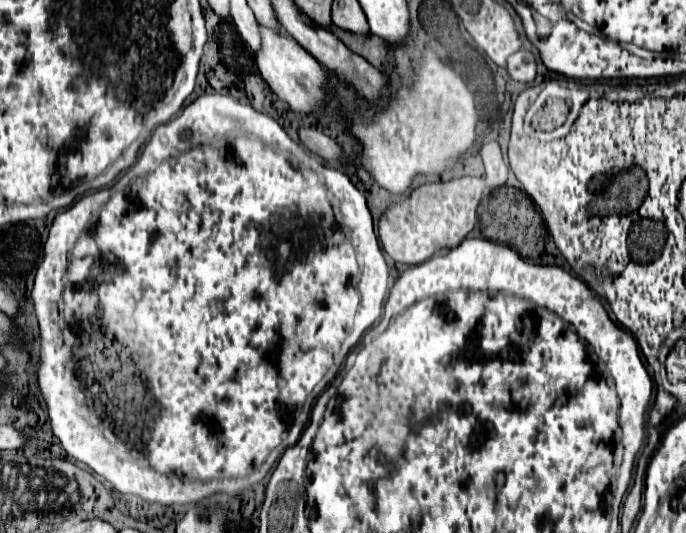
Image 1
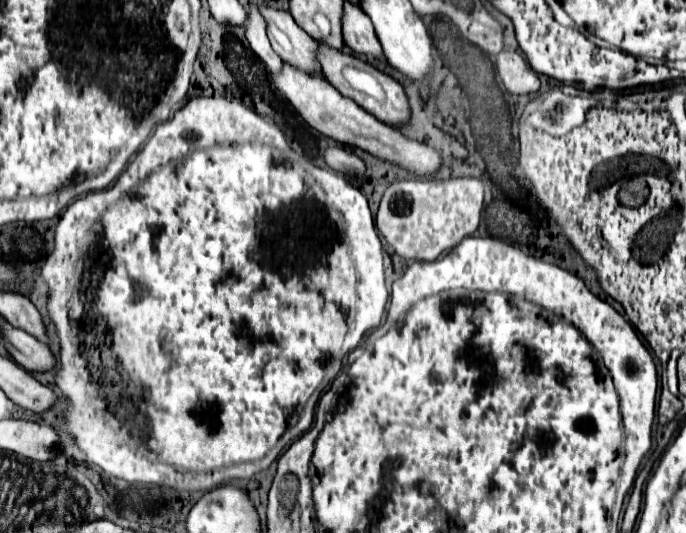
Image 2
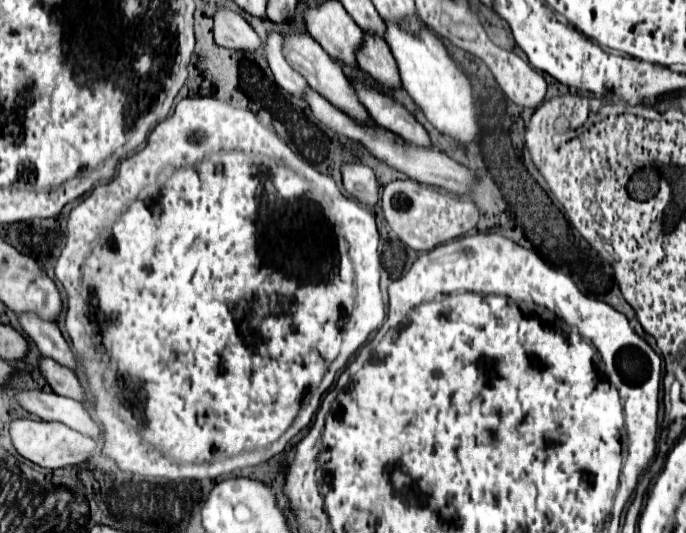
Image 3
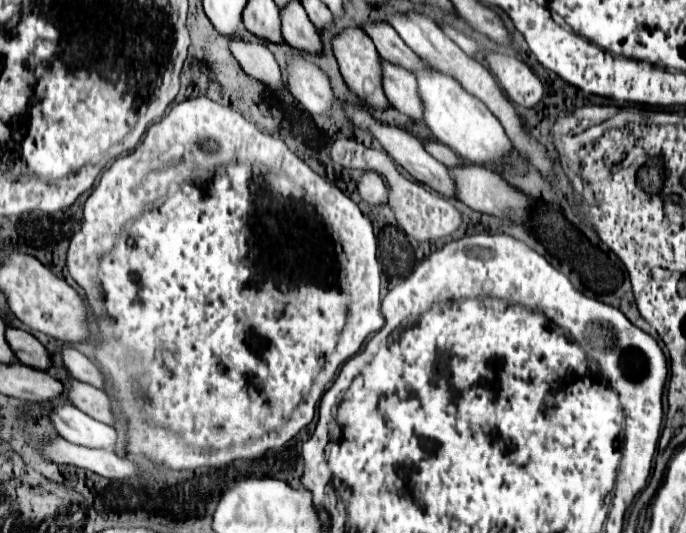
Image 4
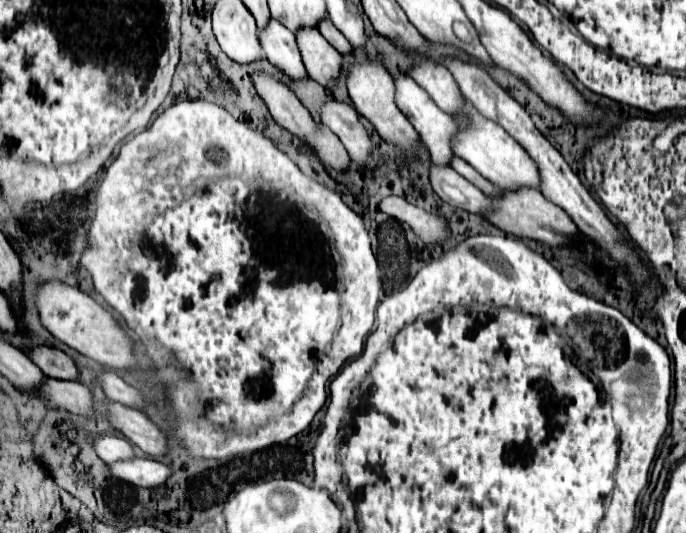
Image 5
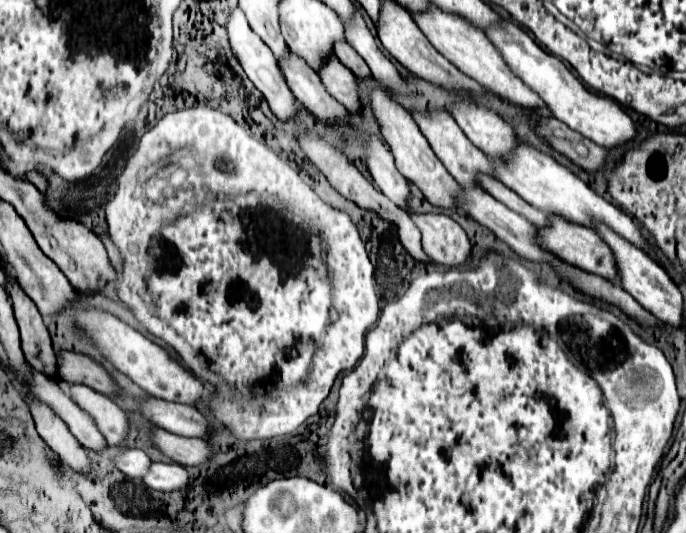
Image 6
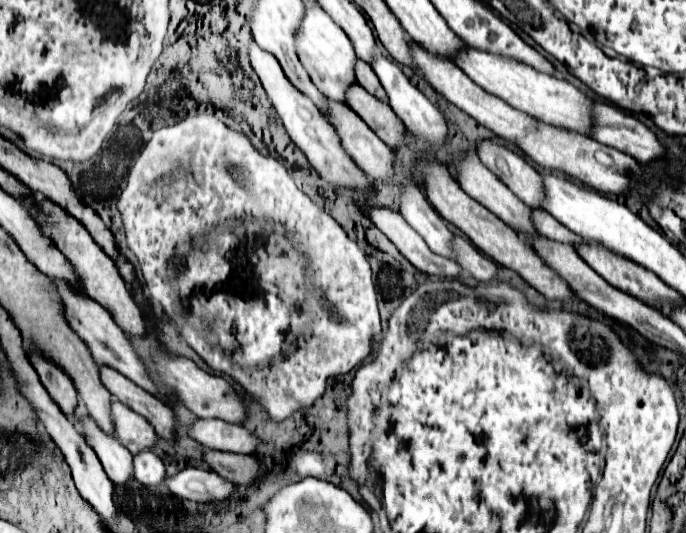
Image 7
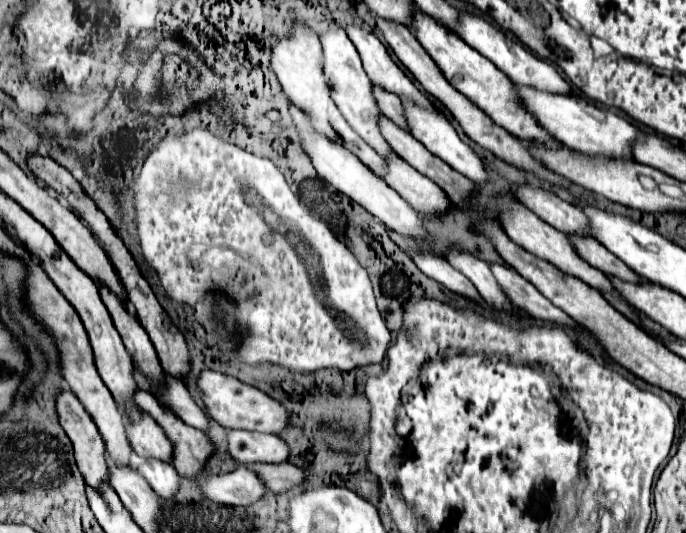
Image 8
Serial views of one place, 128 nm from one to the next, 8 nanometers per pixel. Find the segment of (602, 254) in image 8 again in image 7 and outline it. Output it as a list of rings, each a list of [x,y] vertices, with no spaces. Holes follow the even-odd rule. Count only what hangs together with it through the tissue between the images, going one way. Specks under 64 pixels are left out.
[[[532,210],[532,218],[534,218],[534,224],[536,224],[538,232],[542,232],[550,240],[564,242],[564,244],[570,244],[570,246],[586,242],[582,236],[574,234],[572,230],[568,230],[564,224],[560,224],[554,216],[550,216],[544,210]]]

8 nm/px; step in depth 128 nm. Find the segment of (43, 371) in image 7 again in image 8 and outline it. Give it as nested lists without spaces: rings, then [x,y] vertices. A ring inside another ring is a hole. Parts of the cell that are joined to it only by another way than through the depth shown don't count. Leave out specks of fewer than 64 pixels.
[[[60,392],[58,394],[58,416],[60,416],[60,426],[64,428],[64,432],[72,440],[76,464],[78,464],[86,484],[90,488],[94,488],[96,492],[100,492],[100,486],[104,482],[110,482],[110,474],[108,474],[108,464],[106,464],[106,446],[104,446],[104,440],[102,440],[96,424],[92,422],[92,418],[88,416],[84,406],[80,404],[80,400],[72,392]]]

